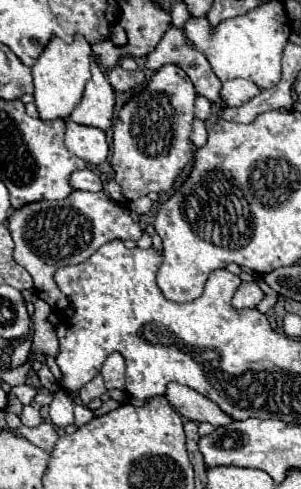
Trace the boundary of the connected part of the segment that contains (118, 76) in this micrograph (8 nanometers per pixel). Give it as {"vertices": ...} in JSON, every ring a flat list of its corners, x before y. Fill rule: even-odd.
{"vertices":[[116,65,110,73,108,73,108,81,114,87,114,91,130,91,132,87,136,87,138,83,144,81,144,73,140,69,136,71,126,71,120,65]]}

